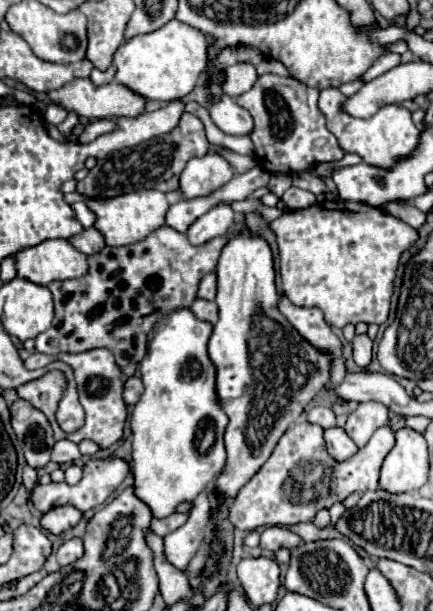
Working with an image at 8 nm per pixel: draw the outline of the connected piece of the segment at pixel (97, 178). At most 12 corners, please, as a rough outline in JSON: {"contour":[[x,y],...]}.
{"contour":[[184,113],[172,133],[100,159],[76,193],[86,199],[180,189],[188,159],[210,143]]}

